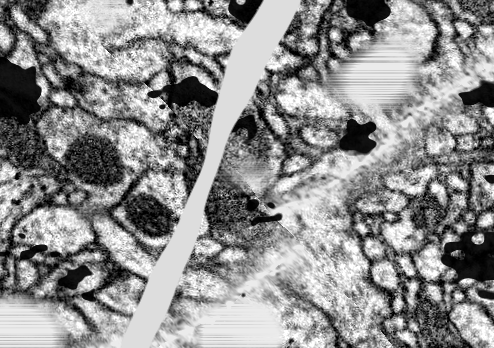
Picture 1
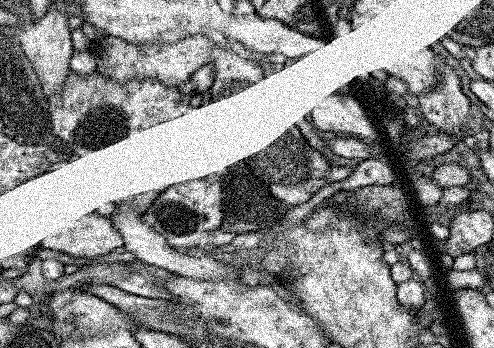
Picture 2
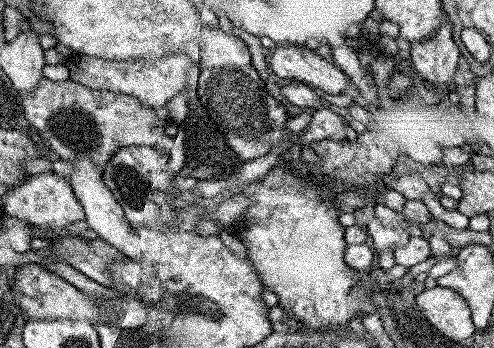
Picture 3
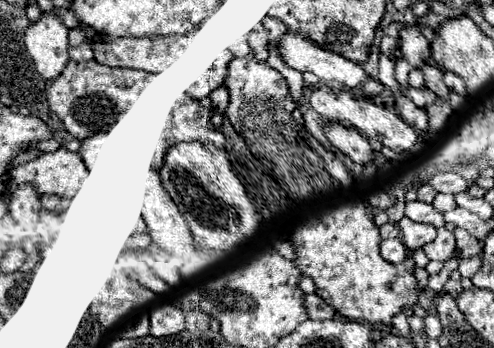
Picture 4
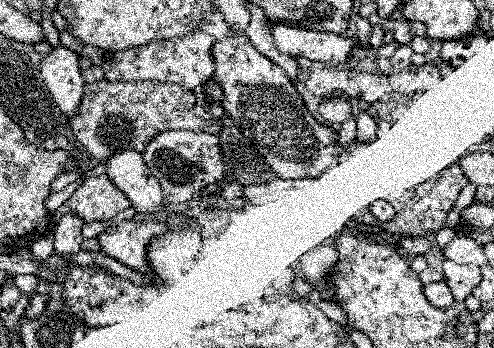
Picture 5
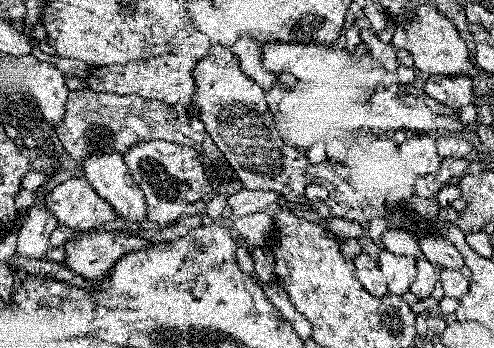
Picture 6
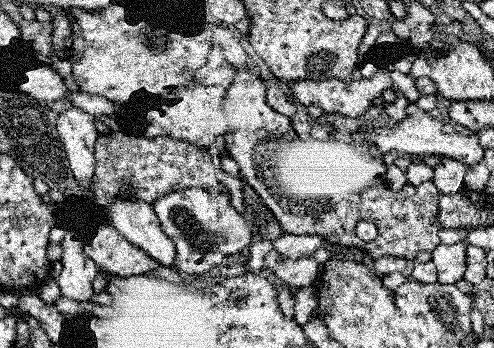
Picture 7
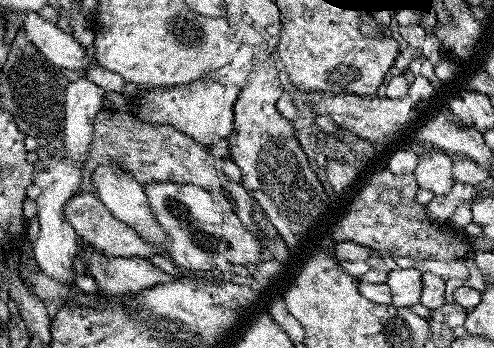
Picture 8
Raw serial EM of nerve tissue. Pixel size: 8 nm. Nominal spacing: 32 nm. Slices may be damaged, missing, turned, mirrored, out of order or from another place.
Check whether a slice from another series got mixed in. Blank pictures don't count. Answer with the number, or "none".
none

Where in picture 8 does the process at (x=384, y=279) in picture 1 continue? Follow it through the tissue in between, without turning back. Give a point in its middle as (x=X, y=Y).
(x=377, y=294)

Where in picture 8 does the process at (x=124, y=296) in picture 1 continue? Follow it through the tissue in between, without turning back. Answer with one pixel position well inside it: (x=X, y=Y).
(x=115, y=277)

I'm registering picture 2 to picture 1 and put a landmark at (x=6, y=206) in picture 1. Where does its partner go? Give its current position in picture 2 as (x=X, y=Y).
(x=12, y=174)

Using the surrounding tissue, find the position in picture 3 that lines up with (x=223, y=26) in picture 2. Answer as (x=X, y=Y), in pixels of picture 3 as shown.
(x=215, y=6)

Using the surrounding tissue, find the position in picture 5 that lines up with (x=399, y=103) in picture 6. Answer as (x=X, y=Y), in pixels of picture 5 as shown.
(x=414, y=72)

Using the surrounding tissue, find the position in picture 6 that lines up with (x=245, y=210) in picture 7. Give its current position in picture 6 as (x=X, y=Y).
(x=208, y=164)

